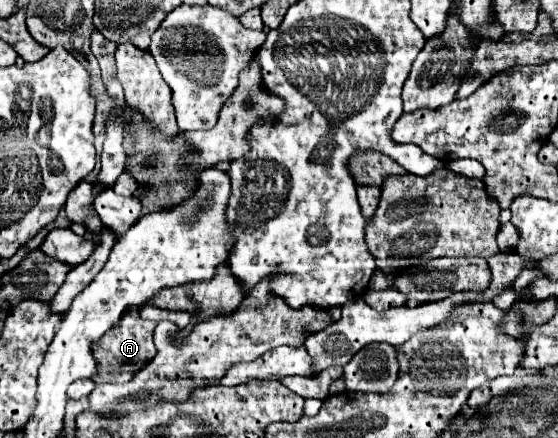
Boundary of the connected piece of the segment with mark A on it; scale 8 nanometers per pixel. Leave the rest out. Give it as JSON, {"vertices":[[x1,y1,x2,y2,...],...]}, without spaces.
{"vertices":[[132,306,130,314,124,314,122,320,120,320,120,326,118,328,112,328,108,330,98,342,94,342,94,356,98,358,98,374,92,378,94,382,104,374,112,374,114,376,120,376,124,382,130,380,142,366,146,366,154,354,156,354,156,348,154,348,154,342,152,342,152,332,156,328,156,322,150,322,150,320,144,320,140,318,138,314,138,308]]}

